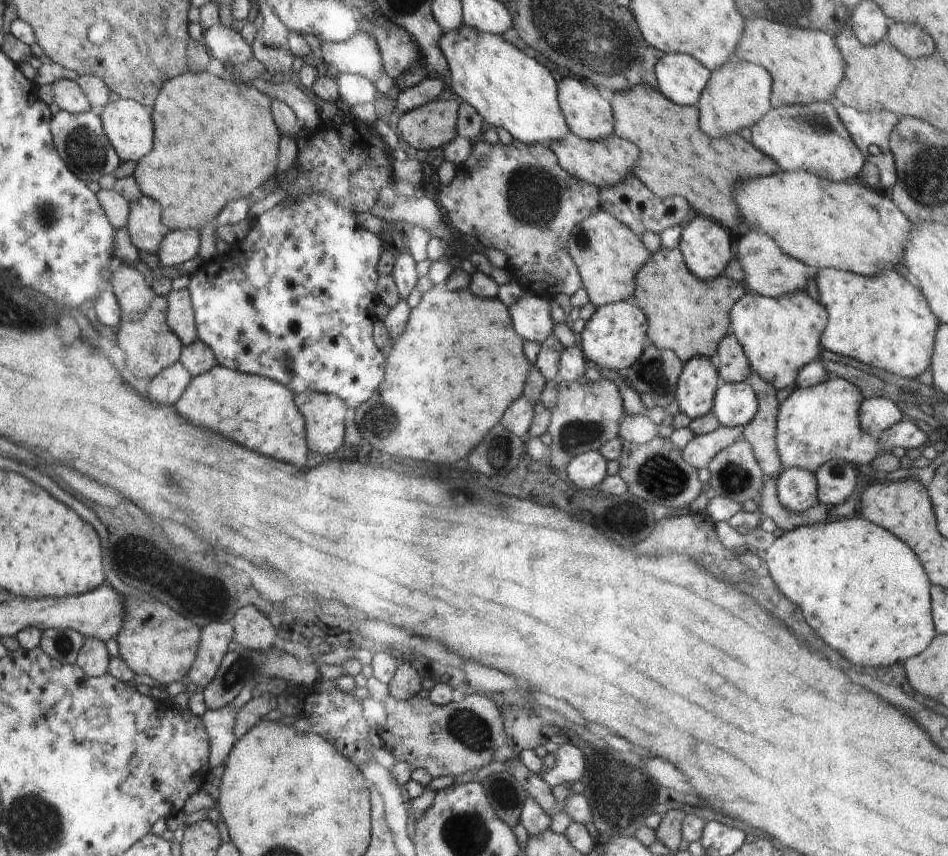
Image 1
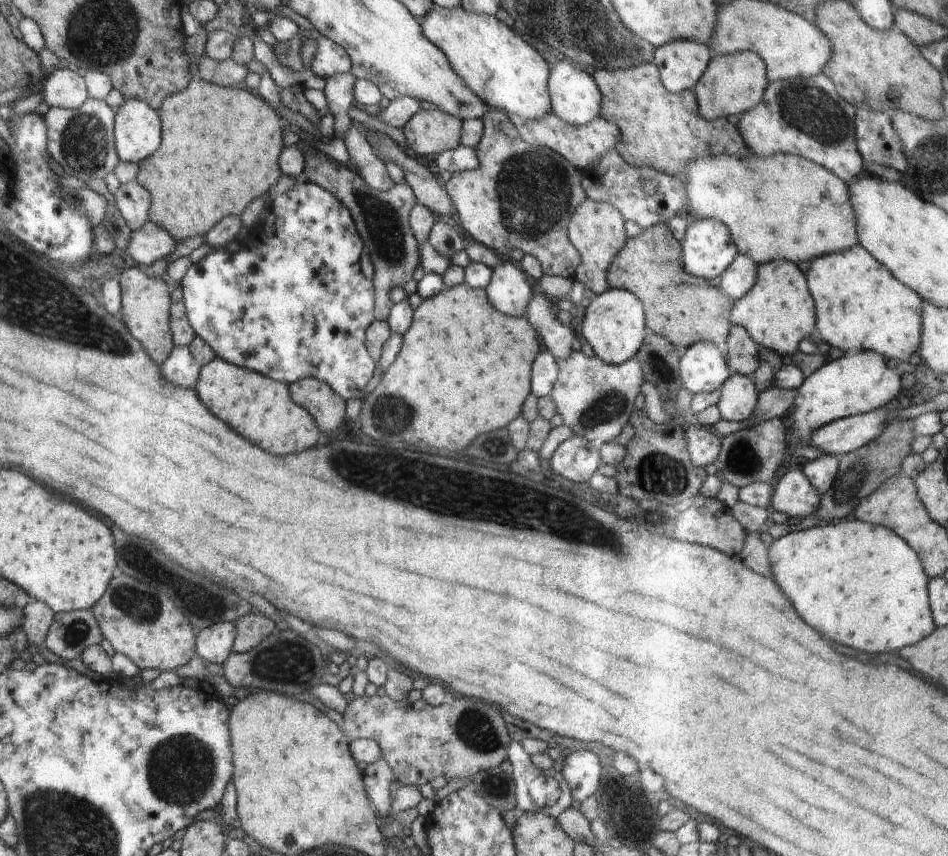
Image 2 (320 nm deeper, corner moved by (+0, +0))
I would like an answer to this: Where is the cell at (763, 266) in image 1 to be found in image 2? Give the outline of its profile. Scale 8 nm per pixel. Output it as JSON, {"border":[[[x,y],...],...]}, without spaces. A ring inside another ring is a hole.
{"border":[[[736,255],[721,274],[720,290],[734,302],[739,301],[756,282],[757,264],[744,255]]]}

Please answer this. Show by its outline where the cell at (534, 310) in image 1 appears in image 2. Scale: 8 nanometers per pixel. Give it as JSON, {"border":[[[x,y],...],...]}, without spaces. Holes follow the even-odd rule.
{"border":[[[509,258],[491,271],[491,281],[485,289],[492,306],[508,316],[525,316],[533,287],[529,276]]]}

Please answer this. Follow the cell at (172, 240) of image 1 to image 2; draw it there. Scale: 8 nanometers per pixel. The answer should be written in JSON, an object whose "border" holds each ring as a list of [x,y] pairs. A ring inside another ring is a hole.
{"border":[[[148,220],[142,228],[132,232],[124,255],[132,256],[140,265],[151,265],[158,259],[167,259],[177,241],[164,227]]]}

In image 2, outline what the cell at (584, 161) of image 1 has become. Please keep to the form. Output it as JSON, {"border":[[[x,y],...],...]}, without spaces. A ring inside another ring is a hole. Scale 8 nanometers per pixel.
{"border":[[[552,111],[534,121],[521,116],[512,116],[509,119],[513,122],[517,133],[520,138],[524,139],[524,142],[556,151],[579,170],[586,170],[594,161],[603,157],[603,154],[614,149],[614,144],[620,140],[620,130],[612,122],[604,120],[602,115],[593,118],[584,126],[568,124],[560,120]]]}

